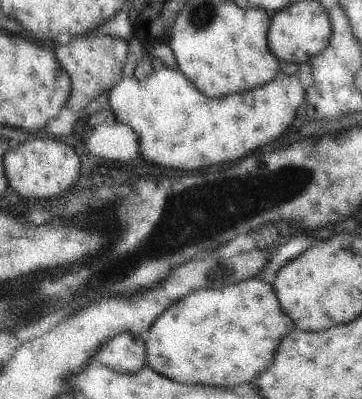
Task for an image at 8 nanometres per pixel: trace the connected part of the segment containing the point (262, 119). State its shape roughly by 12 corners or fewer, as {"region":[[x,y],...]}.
{"region":[[180,70],[107,94],[146,162],[202,170],[274,142],[299,72],[206,98]]}

